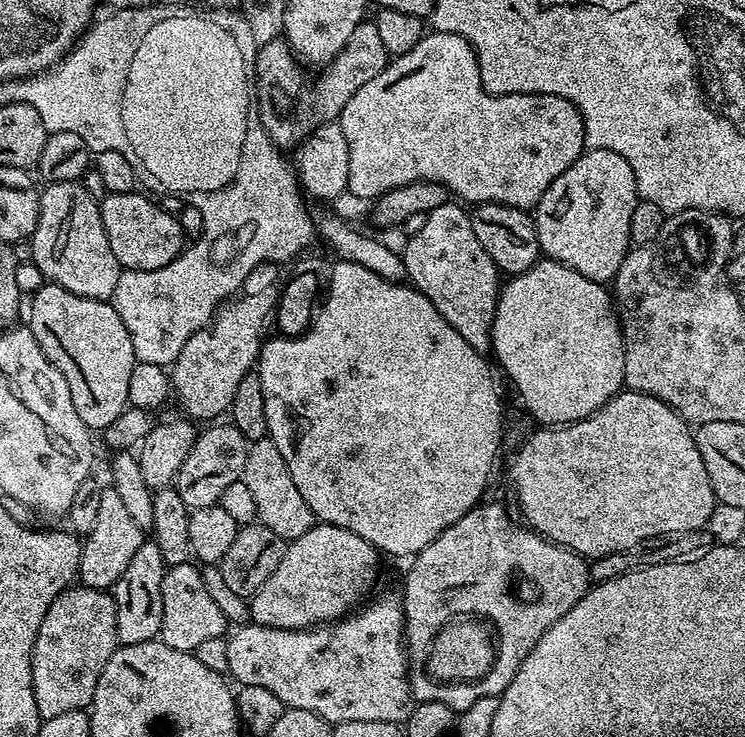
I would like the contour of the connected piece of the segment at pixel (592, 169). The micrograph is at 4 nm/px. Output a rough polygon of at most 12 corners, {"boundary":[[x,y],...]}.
{"boundary":[[588,148],[536,204],[541,253],[615,281],[634,170]]}

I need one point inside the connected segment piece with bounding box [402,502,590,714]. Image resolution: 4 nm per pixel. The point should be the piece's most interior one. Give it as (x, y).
(483, 565)

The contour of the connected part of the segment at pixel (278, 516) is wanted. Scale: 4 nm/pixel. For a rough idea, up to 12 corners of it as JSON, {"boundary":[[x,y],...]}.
{"boundary":[[270,438],[249,443],[242,479],[257,521],[285,542],[317,523]]}

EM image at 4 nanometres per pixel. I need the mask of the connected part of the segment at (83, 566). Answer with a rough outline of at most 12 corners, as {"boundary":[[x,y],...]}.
{"boundary":[[105,487],[79,583],[115,589],[145,532]]}

